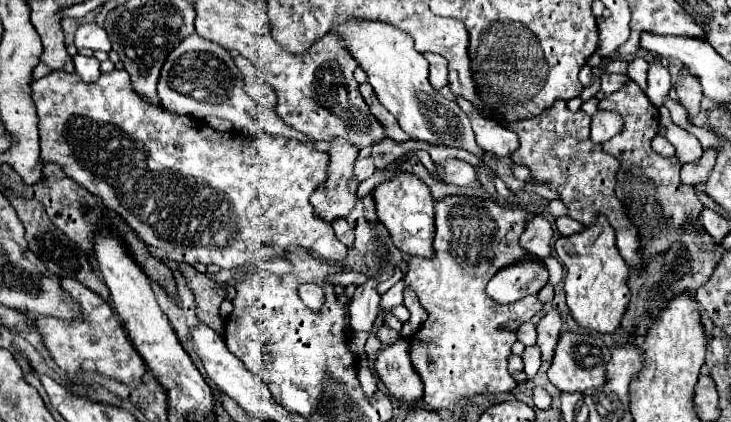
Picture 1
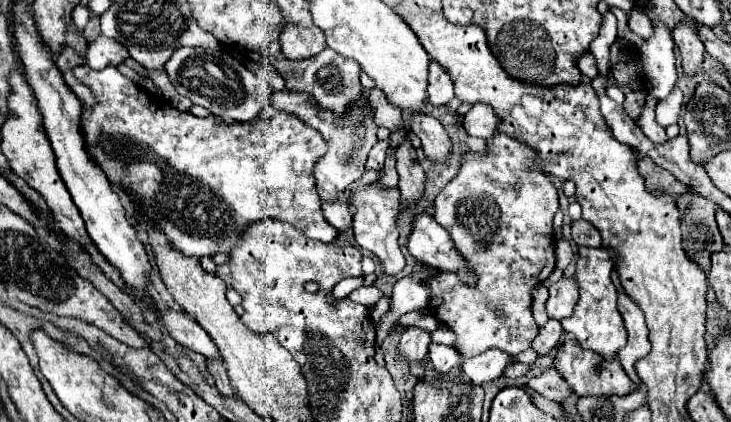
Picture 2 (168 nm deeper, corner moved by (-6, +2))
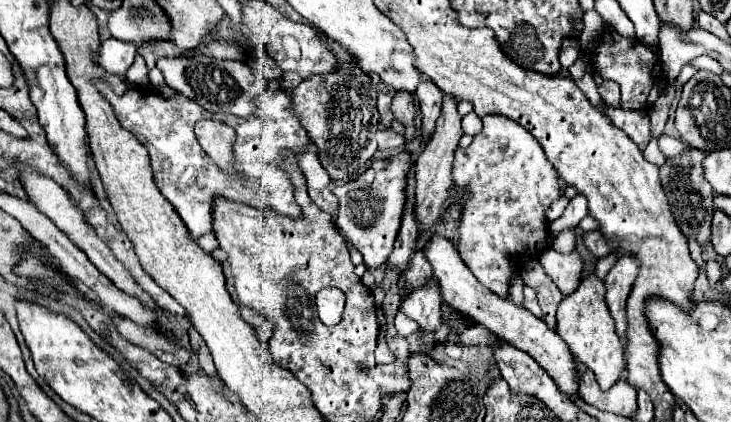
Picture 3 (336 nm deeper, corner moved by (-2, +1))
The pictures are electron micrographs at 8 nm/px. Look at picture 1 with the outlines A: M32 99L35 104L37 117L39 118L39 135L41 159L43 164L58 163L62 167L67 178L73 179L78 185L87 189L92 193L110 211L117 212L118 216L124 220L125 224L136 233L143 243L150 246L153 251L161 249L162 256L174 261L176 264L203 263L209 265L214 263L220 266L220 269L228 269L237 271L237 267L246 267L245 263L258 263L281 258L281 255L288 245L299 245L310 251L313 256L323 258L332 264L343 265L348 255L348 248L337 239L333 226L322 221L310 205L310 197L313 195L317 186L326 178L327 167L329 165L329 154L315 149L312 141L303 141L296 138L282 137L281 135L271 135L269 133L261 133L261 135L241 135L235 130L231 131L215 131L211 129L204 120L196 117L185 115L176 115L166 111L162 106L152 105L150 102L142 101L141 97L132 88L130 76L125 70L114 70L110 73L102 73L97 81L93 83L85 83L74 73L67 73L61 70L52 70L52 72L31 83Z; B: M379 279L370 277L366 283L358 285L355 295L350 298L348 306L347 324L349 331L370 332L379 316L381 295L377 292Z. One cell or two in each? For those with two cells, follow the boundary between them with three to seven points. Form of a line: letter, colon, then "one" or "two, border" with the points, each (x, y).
A: one
B: one

